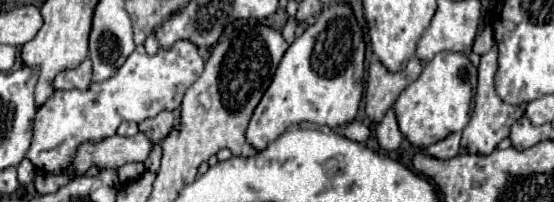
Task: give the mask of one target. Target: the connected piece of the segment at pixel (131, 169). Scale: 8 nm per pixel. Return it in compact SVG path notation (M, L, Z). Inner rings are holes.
M128 162L128 164L122 164L116 168L116 174L120 178L120 182L132 182L136 178L140 178L140 174L144 172L144 164L142 162Z

